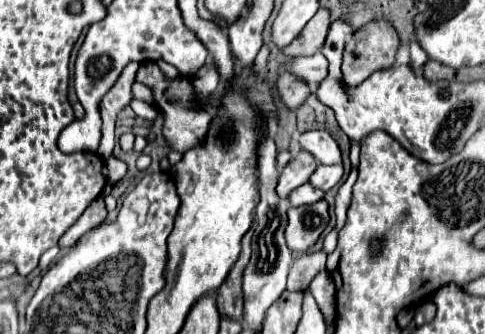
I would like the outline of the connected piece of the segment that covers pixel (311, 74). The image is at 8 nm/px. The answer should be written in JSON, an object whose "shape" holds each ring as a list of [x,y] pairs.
{"shape":[[[316,53],[314,57],[296,57],[290,63],[282,63],[280,67],[284,73],[292,73],[300,81],[308,83],[308,87],[314,91],[318,83],[326,77],[328,61],[322,53]]]}

